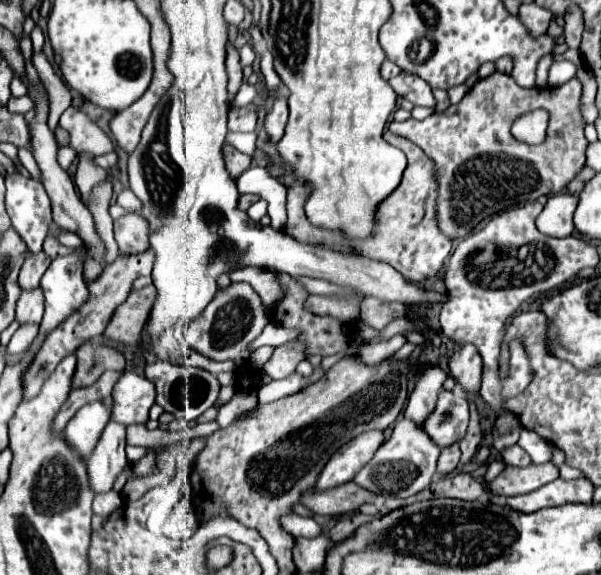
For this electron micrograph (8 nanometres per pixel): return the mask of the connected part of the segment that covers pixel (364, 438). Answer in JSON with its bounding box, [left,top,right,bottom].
[316,430,384,490]

